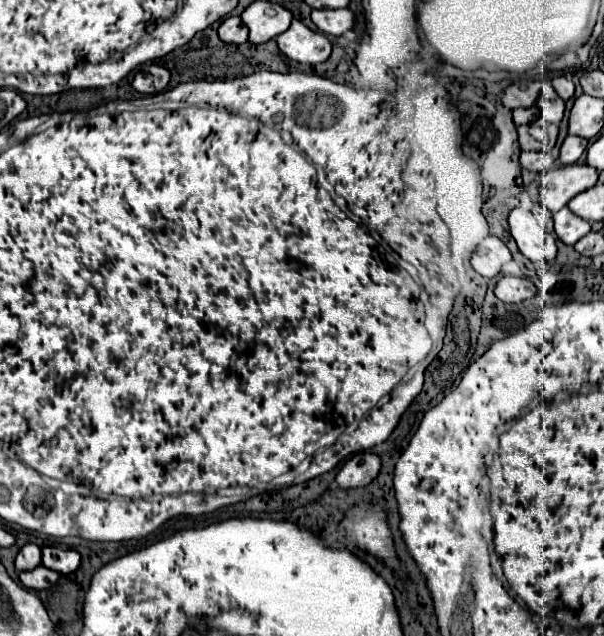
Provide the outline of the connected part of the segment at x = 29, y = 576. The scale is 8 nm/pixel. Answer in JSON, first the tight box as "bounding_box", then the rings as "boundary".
{"bounding_box":[19,567,59,591],"boundary":[[[35,567],[33,571],[23,571],[19,573],[19,579],[21,583],[27,587],[27,589],[35,589],[35,591],[41,591],[41,589],[47,589],[51,585],[55,585],[59,581],[59,573],[47,569],[47,567]]]}

